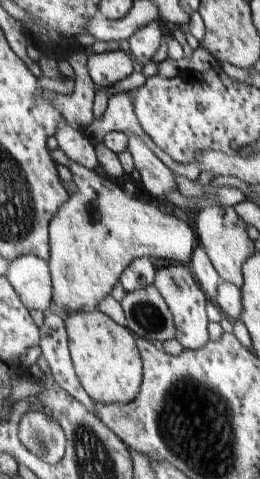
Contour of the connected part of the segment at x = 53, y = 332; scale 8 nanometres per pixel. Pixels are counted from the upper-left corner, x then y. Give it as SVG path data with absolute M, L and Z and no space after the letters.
M47 314L41 326L42 338L39 347L56 382L74 398L83 402L88 410L97 414L93 398L85 391L78 378L69 347L69 334L65 316Z

